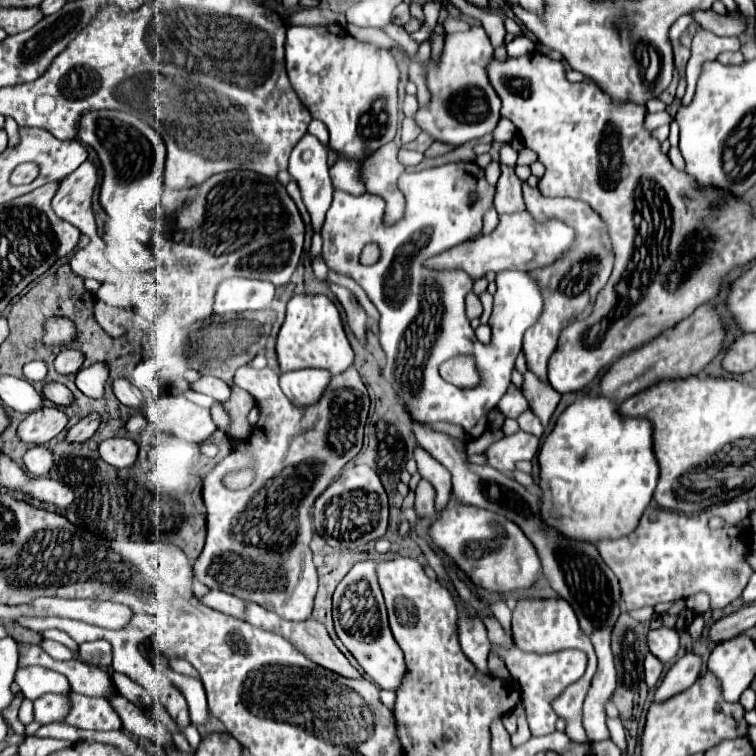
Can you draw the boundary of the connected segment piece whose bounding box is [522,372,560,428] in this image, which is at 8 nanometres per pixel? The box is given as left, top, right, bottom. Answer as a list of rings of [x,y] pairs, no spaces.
[[[530,372],[524,374],[522,394],[528,400],[530,410],[540,418],[542,426],[548,428],[548,422],[560,402],[560,394],[550,384],[538,382],[538,378],[534,378],[534,374],[530,374]]]

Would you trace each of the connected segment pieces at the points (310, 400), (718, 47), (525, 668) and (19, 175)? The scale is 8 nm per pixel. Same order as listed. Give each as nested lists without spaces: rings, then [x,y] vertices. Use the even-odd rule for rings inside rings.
[[[302,368],[280,374],[280,388],[298,406],[314,404],[330,382],[330,372],[320,368]]]
[[[698,32],[692,40],[692,56],[686,64],[686,80],[688,80],[688,88],[686,94],[680,102],[680,106],[688,106],[694,98],[694,88],[696,88],[696,80],[700,74],[700,66],[706,60],[716,60],[716,56],[720,52],[738,52],[740,50],[740,42],[738,38],[724,38],[724,36],[716,36],[710,32]]]
[[[490,644],[490,650],[504,660],[506,668],[510,670],[512,678],[520,684],[522,690],[522,700],[526,702],[526,714],[528,714],[528,724],[532,736],[540,734],[552,734],[556,730],[556,720],[558,714],[552,708],[552,702],[574,682],[578,682],[586,670],[586,654],[580,650],[562,650],[554,654],[534,654],[534,652],[524,652],[516,644],[514,646],[498,646]]]
[[[22,164],[22,166],[18,166],[14,170],[12,182],[14,184],[28,184],[30,180],[36,178],[36,174],[38,174],[38,166],[34,166],[34,164]]]

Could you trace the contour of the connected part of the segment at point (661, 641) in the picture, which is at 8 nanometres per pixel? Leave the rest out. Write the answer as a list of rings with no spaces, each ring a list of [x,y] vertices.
[[[670,628],[650,630],[648,648],[660,662],[670,662],[670,660],[674,660],[678,656],[680,636],[678,636],[676,630],[670,630]]]

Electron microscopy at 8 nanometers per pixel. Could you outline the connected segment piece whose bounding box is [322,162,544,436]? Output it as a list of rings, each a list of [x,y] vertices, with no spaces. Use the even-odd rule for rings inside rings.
[[[458,162],[458,164],[444,164],[420,172],[406,172],[398,180],[400,192],[406,196],[406,212],[404,218],[396,224],[384,222],[384,200],[366,192],[362,196],[350,196],[342,194],[340,190],[334,192],[334,200],[330,210],[326,212],[326,222],[322,226],[322,254],[328,264],[328,268],[346,274],[354,278],[368,298],[374,302],[374,306],[380,312],[380,346],[386,356],[386,364],[380,370],[380,376],[386,384],[390,384],[392,392],[396,394],[396,400],[404,406],[408,416],[414,422],[432,426],[436,422],[448,422],[454,426],[462,426],[466,434],[476,436],[482,434],[486,428],[486,414],[496,408],[500,398],[506,394],[510,386],[510,376],[514,370],[514,362],[522,350],[522,338],[528,328],[532,328],[542,310],[544,310],[544,298],[542,298],[542,286],[540,282],[526,270],[502,270],[496,274],[496,294],[494,294],[494,310],[488,320],[492,328],[492,340],[490,344],[482,344],[476,340],[474,330],[470,326],[470,320],[466,318],[464,298],[468,292],[472,292],[472,278],[464,270],[430,270],[424,266],[424,262],[436,254],[442,254],[464,240],[470,240],[480,234],[482,230],[482,216],[486,208],[490,206],[494,198],[494,188],[488,186],[484,178],[484,170],[474,162]],[[366,244],[378,244],[380,246],[380,260],[372,266],[360,264],[360,252]],[[456,356],[474,356],[478,362],[480,372],[480,384],[474,388],[458,388],[454,384],[448,384],[438,368],[442,362],[456,358]]]

